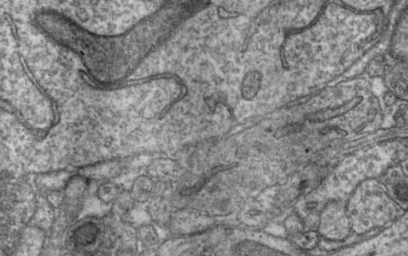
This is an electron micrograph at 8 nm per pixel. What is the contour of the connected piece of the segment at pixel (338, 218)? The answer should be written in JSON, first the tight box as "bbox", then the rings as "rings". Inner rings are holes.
{"bbox":[318,202,351,240],"rings":[[[338,202],[327,203],[320,214],[318,234],[328,240],[344,240],[351,233],[350,220],[346,212],[346,206]]]}

